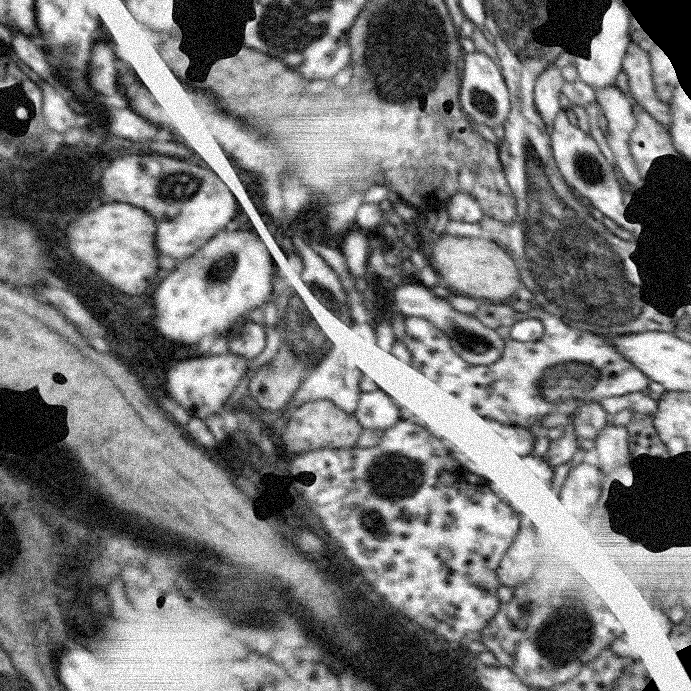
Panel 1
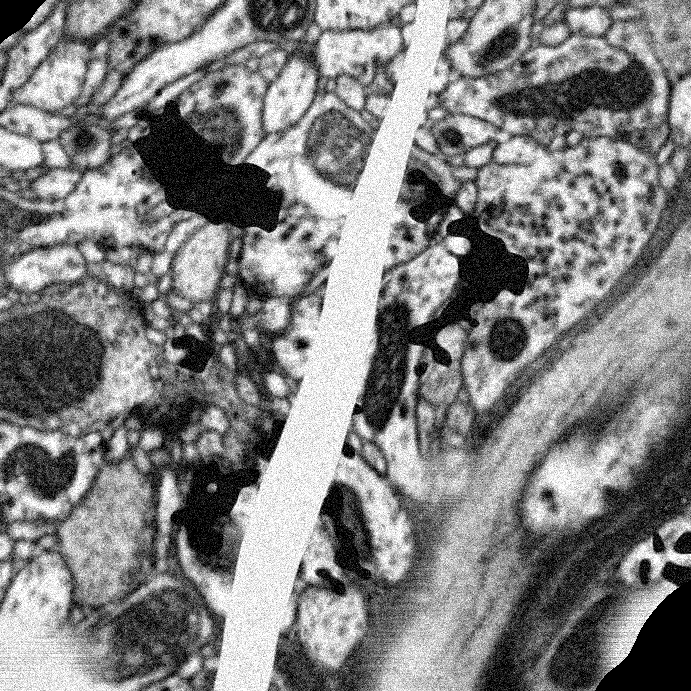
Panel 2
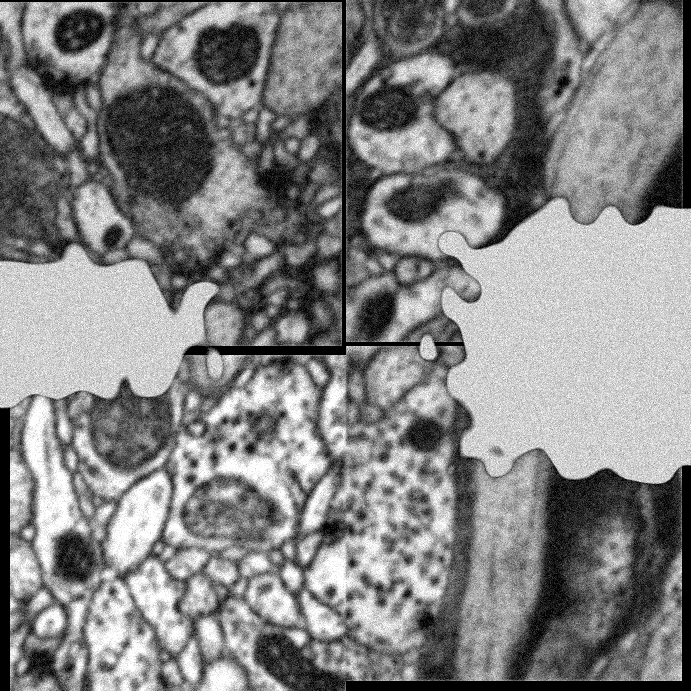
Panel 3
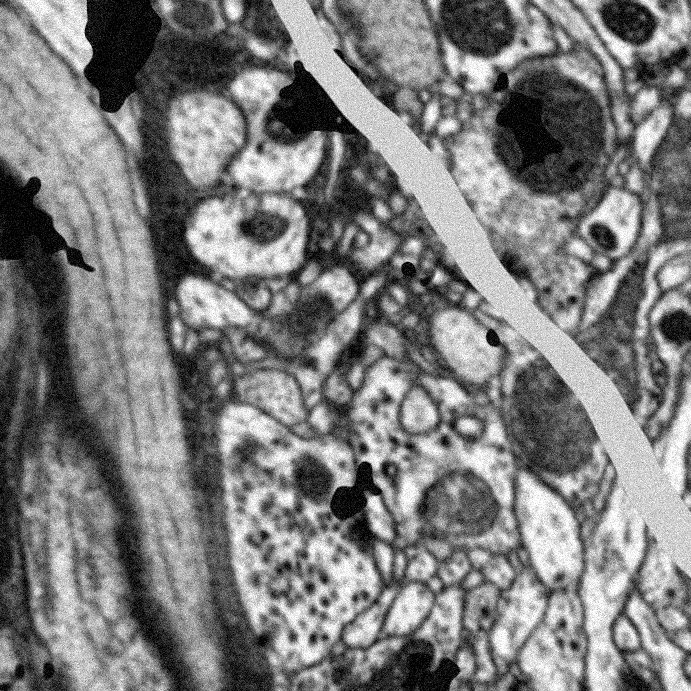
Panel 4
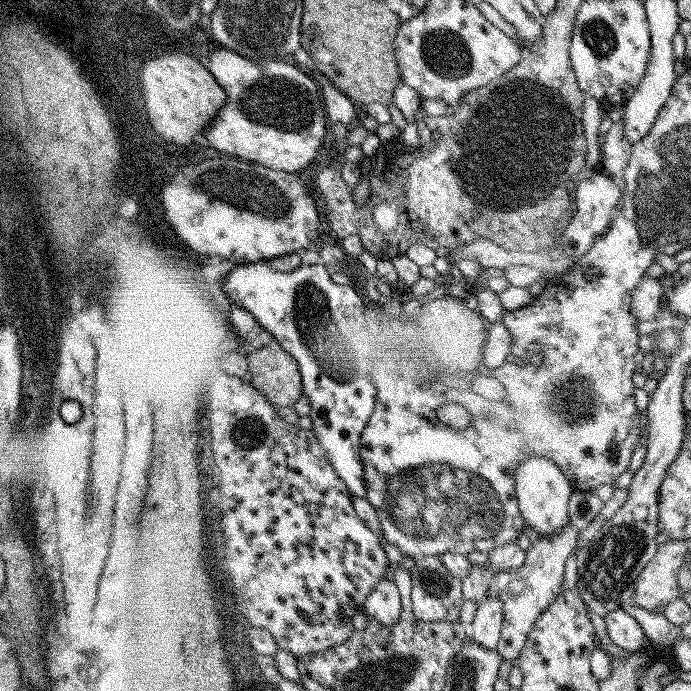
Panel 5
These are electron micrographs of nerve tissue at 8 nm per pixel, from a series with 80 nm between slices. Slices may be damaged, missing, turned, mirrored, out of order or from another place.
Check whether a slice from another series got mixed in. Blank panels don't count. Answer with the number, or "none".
none

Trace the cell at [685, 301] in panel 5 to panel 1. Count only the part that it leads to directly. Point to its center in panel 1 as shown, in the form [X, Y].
[601, 44]

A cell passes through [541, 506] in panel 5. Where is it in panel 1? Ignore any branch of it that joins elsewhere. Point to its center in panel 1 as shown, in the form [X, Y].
[665, 358]

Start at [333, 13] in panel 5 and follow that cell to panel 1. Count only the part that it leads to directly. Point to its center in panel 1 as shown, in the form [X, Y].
[260, 88]

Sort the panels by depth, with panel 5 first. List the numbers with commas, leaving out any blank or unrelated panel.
5, 2, 3, 4, 1

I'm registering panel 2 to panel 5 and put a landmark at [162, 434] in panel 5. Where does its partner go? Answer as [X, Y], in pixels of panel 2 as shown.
[560, 414]

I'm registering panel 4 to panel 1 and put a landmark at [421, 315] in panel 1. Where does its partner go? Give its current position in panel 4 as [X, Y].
[396, 361]

